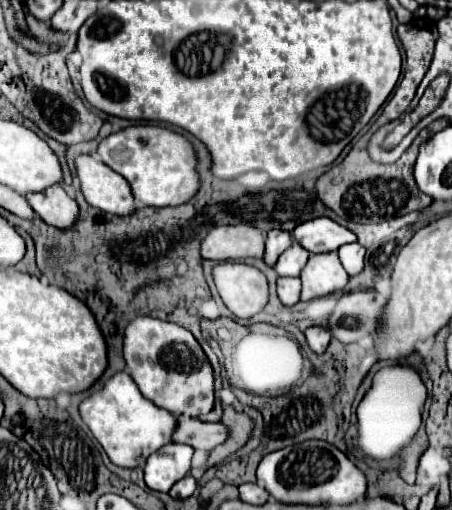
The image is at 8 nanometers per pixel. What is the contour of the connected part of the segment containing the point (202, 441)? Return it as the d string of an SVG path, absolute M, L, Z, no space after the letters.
M173 414L177 420L173 442L189 444L199 450L213 450L227 438L227 428L223 424L201 422L199 418L187 418L181 414Z

